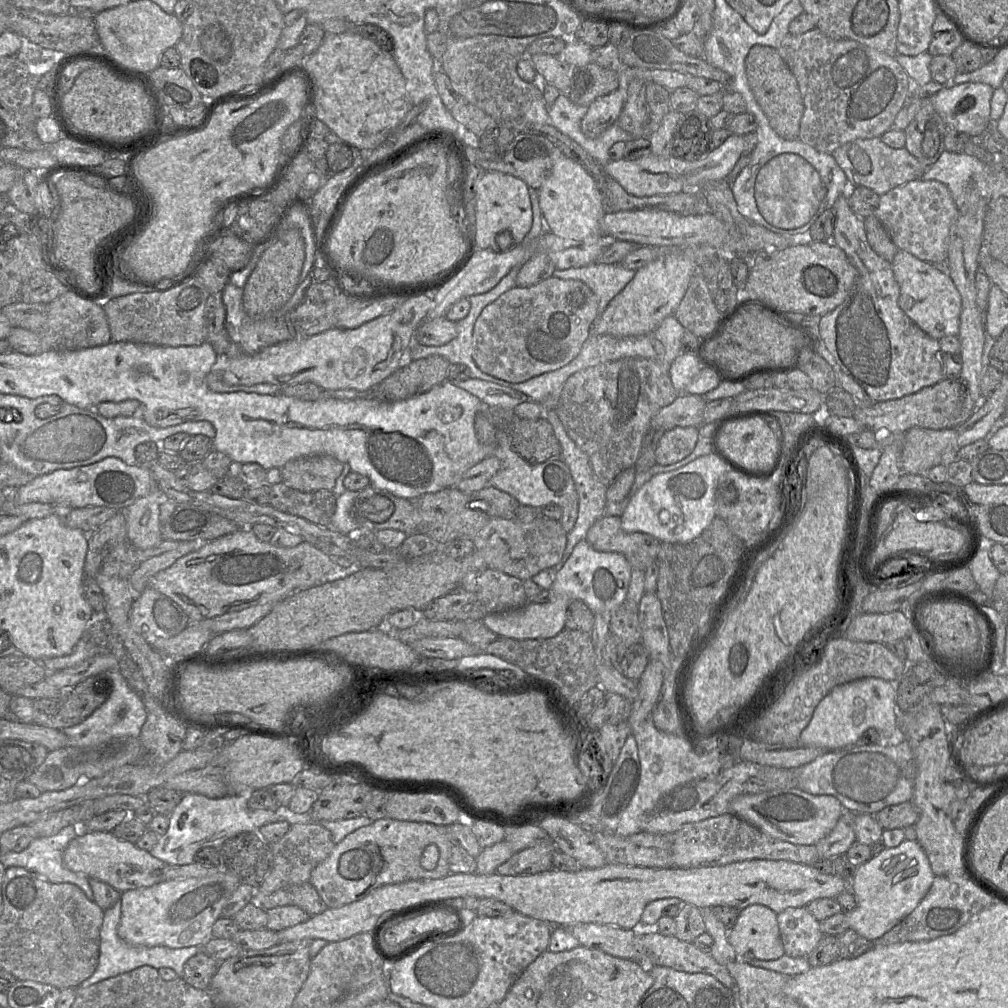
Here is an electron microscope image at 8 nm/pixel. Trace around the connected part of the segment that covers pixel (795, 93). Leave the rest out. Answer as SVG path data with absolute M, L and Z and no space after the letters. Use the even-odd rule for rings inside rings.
M765 45L752 46L745 59L745 70L749 87L774 132L784 140L798 139L804 113L803 100L797 80L778 49Z

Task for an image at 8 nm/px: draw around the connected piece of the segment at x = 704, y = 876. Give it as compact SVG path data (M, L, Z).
M746 860L727 865L680 868L633 867L606 864L598 869L576 872L549 871L521 876L476 873L450 873L439 879L421 878L377 887L362 899L339 908L328 908L307 921L277 932L279 943L301 939L337 942L356 934L372 932L393 912L433 900L476 897L497 899L514 911L551 925L571 927L582 923L633 929L647 904L675 897L700 909L729 906L739 910L760 904L779 914L787 908L806 907L820 898L835 898L850 889L850 881L835 874L822 874L813 865L783 860Z

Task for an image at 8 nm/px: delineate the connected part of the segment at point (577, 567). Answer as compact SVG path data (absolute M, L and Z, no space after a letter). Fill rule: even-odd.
M586 539L579 541L574 547L570 557L554 575L552 586L549 590L550 599L546 603L528 602L524 606L500 613L489 613L482 622L494 633L512 639L547 639L554 637L566 628L568 606L572 600L583 601L593 614L609 615L625 602L630 580L632 566L627 559L617 552L603 552L595 550Z

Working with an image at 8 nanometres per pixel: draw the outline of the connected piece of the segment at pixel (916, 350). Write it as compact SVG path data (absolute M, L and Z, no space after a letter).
M847 180L847 188L840 195L835 204L833 206L834 211L834 230L833 235L831 238L831 242L841 248L850 263L856 268L857 270L857 279L852 287L852 289L847 294L845 300L837 306L834 310L828 312L827 314L821 316L816 321L810 321L815 326L816 334L818 337L823 341L827 350L832 354L836 363L838 364L839 368L843 373L849 376L855 383L863 388L866 394L874 401L874 402L884 402L887 400L894 400L899 399L904 396L916 393L920 391L922 388L932 386L941 380L944 379L944 367L943 367L943 352L940 349L938 340L930 337L926 334L923 330L921 330L900 308L898 304L899 295L900 295L900 288L899 284L897 283L894 273L892 270L891 262L884 260L880 257L877 253L873 251L871 246L868 243L865 227L864 227L864 219L858 217L850 208L848 203L848 197L850 196L854 187L848 182Z

